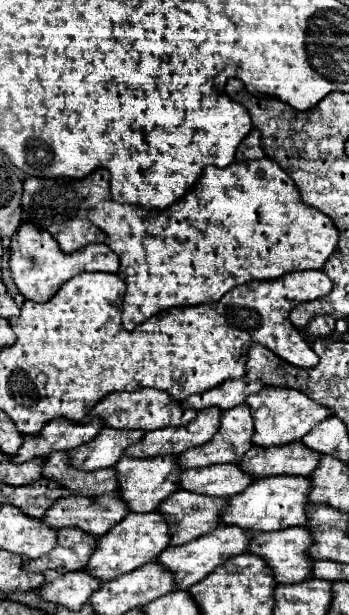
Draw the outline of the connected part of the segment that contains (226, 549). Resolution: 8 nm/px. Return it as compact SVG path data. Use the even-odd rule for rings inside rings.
M224 526L220 528L220 532L212 532L212 536L200 536L200 540L192 540L192 544L168 546L158 556L158 562L168 570L176 572L176 576L180 576L180 590L188 590L198 580L204 580L218 564L224 564L224 560L228 560L230 556L244 554L248 550L250 540L252 540L252 532L238 526Z

